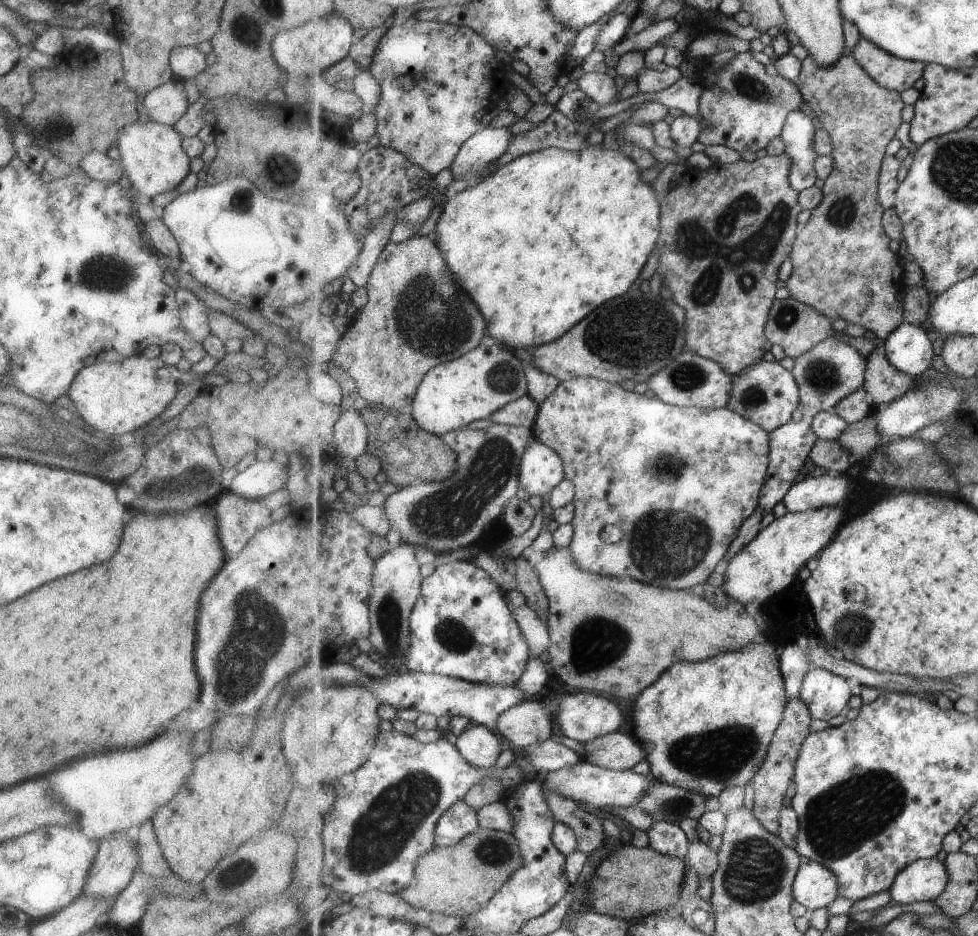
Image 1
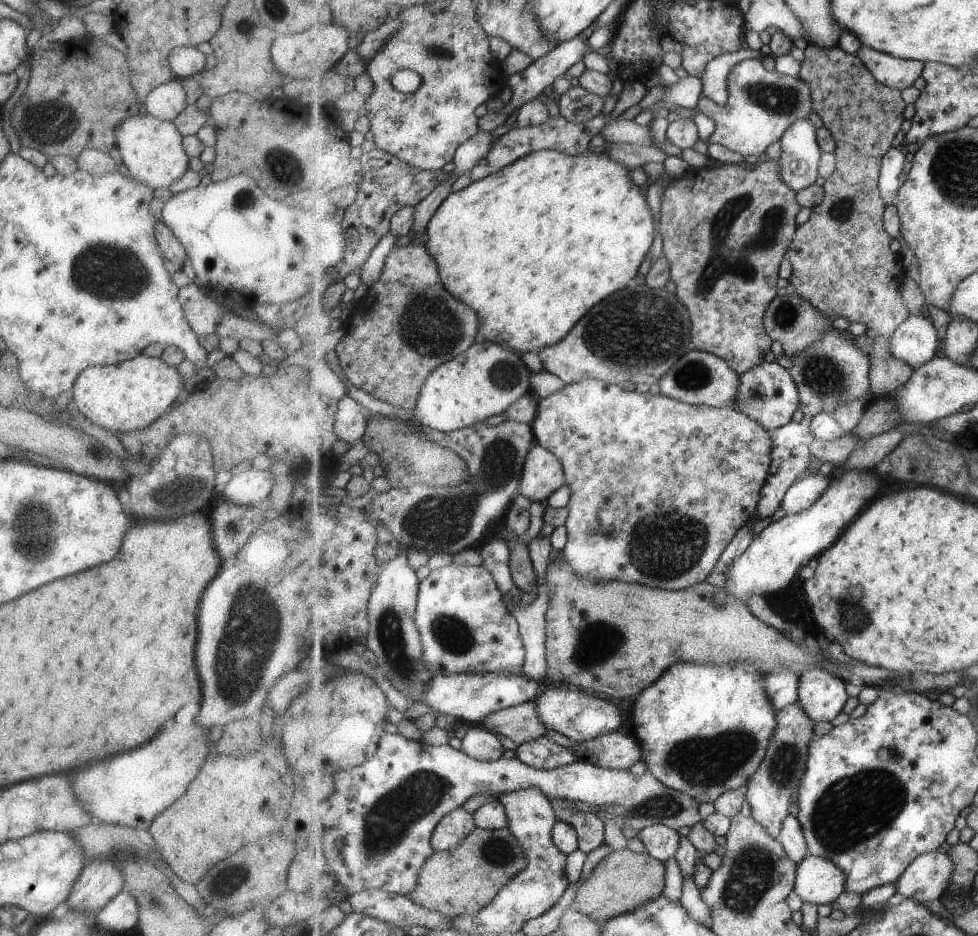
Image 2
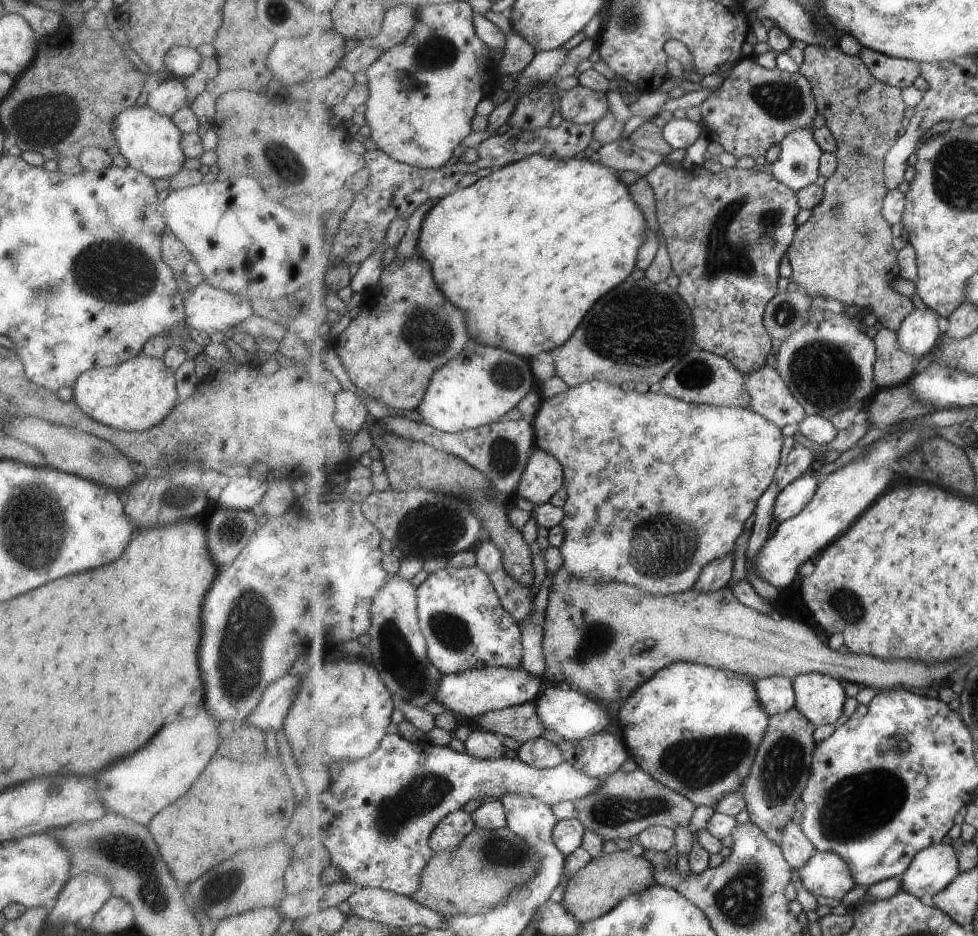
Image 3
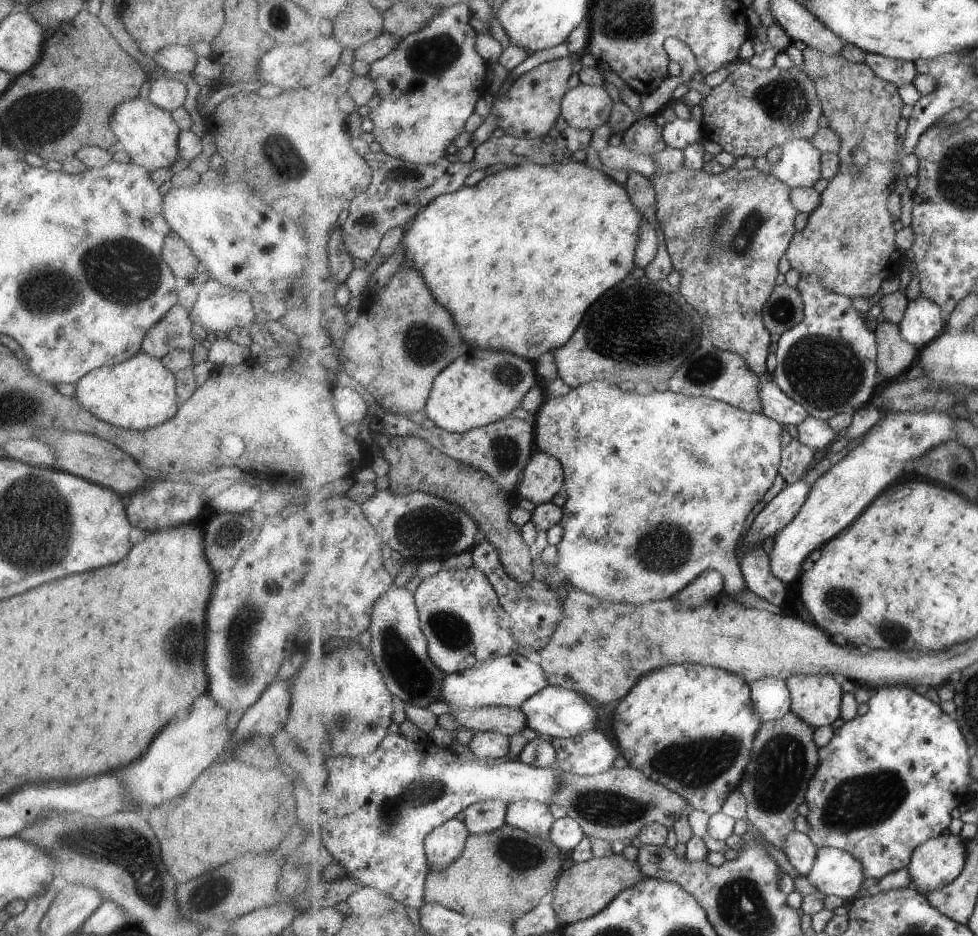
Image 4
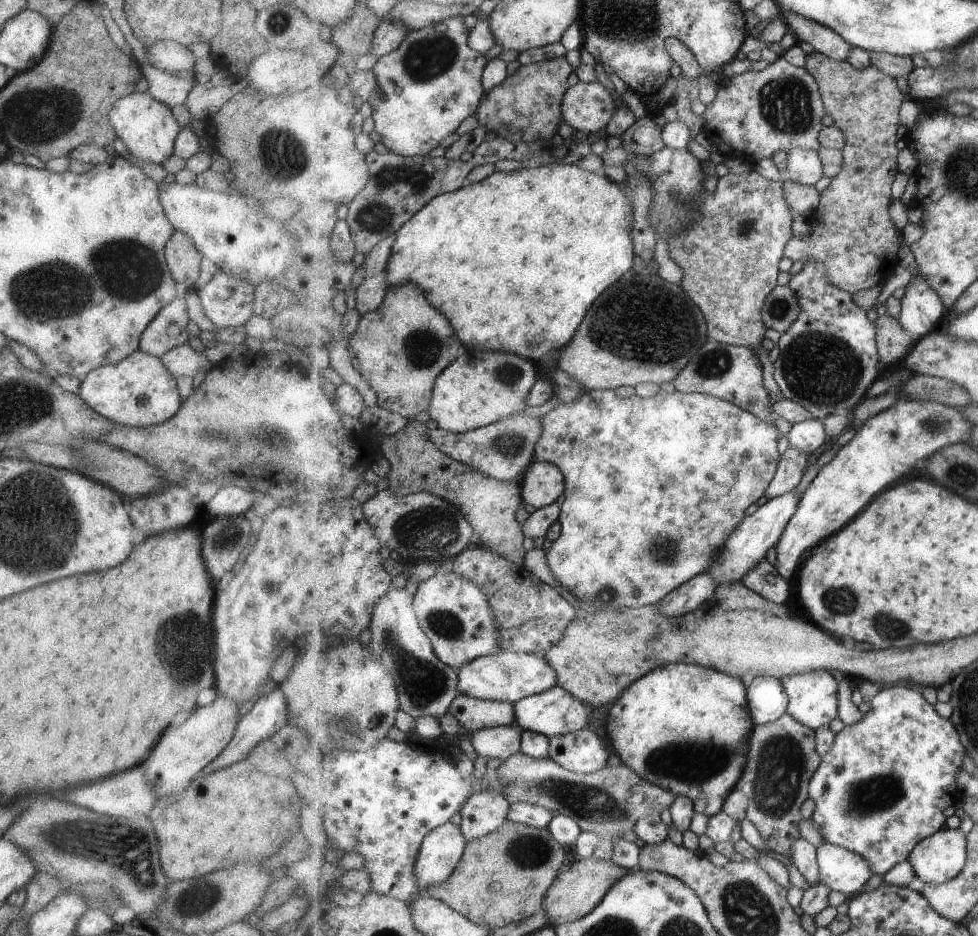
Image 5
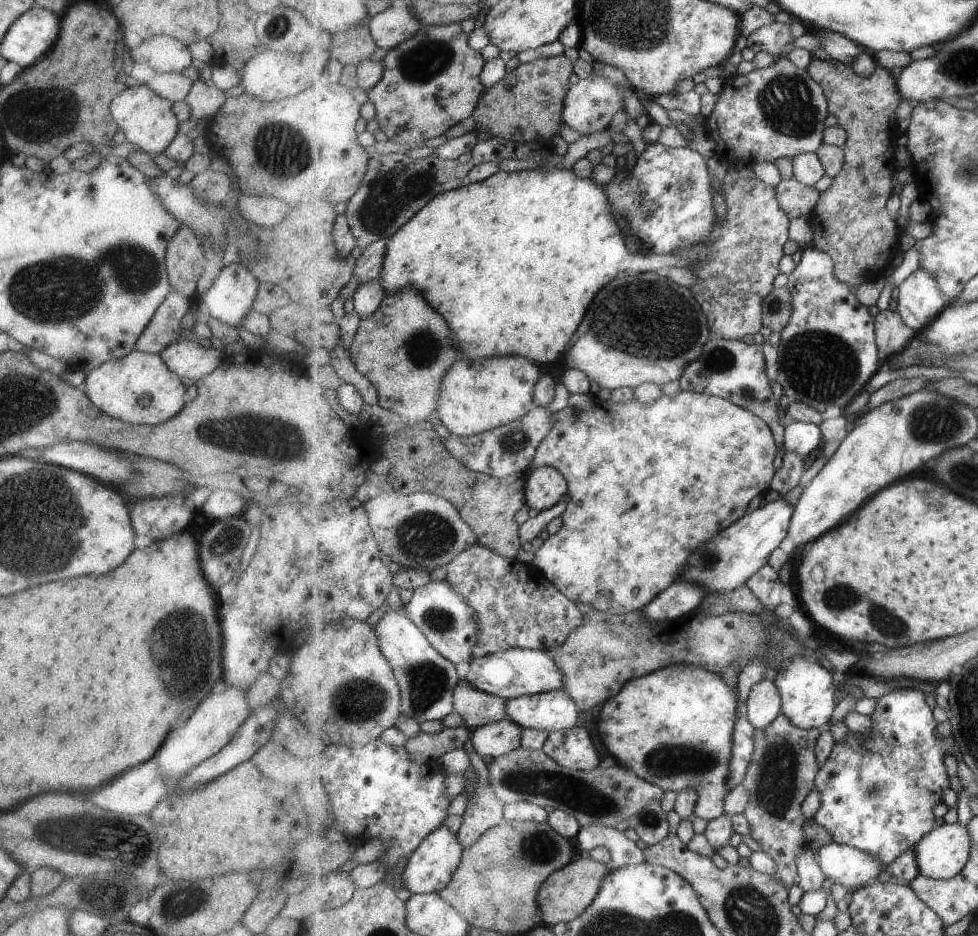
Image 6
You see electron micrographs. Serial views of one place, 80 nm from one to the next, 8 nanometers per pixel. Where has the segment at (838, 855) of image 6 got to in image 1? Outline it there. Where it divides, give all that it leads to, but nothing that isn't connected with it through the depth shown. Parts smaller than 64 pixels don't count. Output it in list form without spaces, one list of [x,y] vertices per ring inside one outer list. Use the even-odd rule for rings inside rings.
[[[810,861],[803,864],[794,883],[794,899],[810,912],[827,908],[839,896],[839,880],[827,866]]]

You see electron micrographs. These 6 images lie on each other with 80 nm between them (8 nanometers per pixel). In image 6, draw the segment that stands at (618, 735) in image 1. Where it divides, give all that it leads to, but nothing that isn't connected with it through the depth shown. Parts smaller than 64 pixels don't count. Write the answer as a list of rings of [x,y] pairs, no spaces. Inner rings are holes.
[[[573,727],[552,732],[542,749],[561,766],[574,771],[592,771],[602,763],[601,754],[599,754],[599,750],[595,748],[593,740],[589,737],[589,730],[583,727]]]

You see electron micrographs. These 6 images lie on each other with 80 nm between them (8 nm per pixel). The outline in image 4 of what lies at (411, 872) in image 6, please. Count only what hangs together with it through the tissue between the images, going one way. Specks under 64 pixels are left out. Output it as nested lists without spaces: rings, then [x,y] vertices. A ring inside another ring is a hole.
[[[453,817],[429,833],[426,842],[430,868],[447,869],[462,856],[471,835],[464,820]]]

